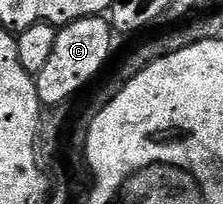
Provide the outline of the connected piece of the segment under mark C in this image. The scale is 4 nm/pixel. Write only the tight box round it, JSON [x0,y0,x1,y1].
[36,16,112,108]

